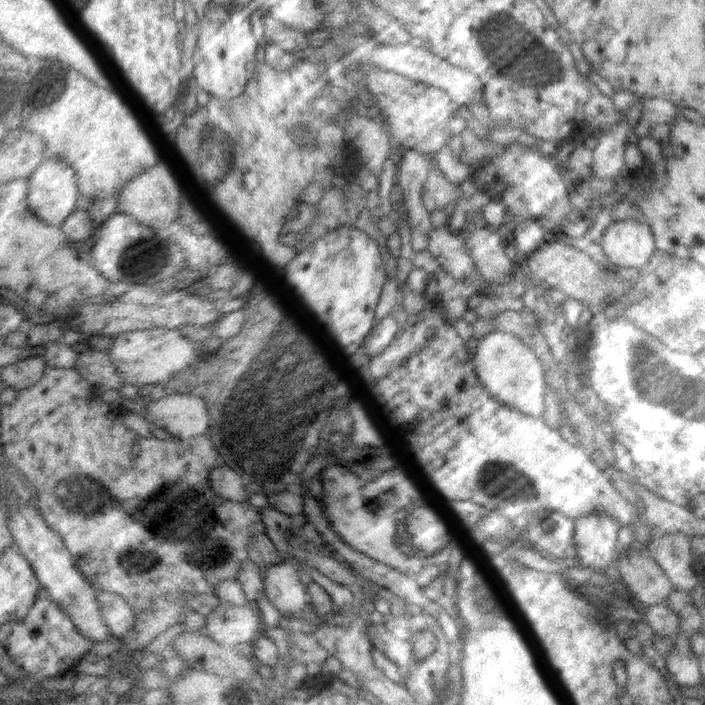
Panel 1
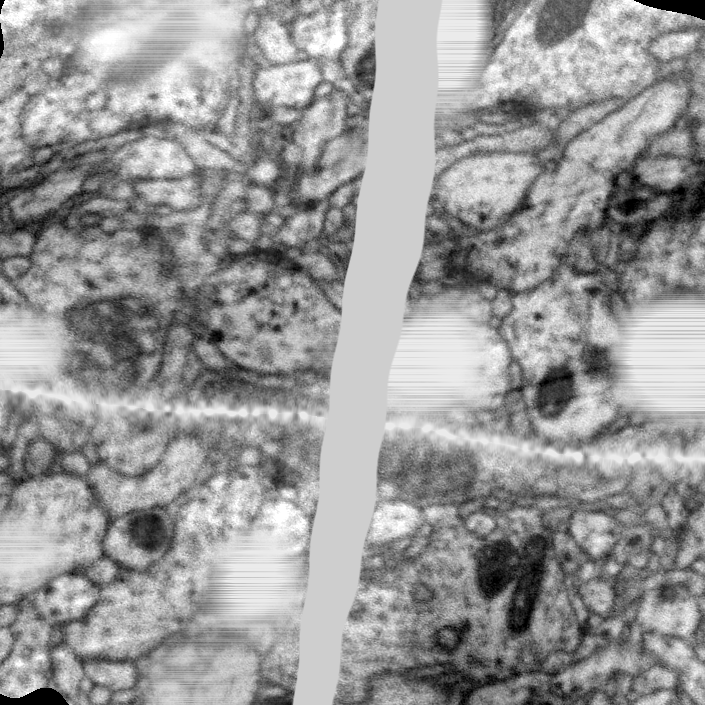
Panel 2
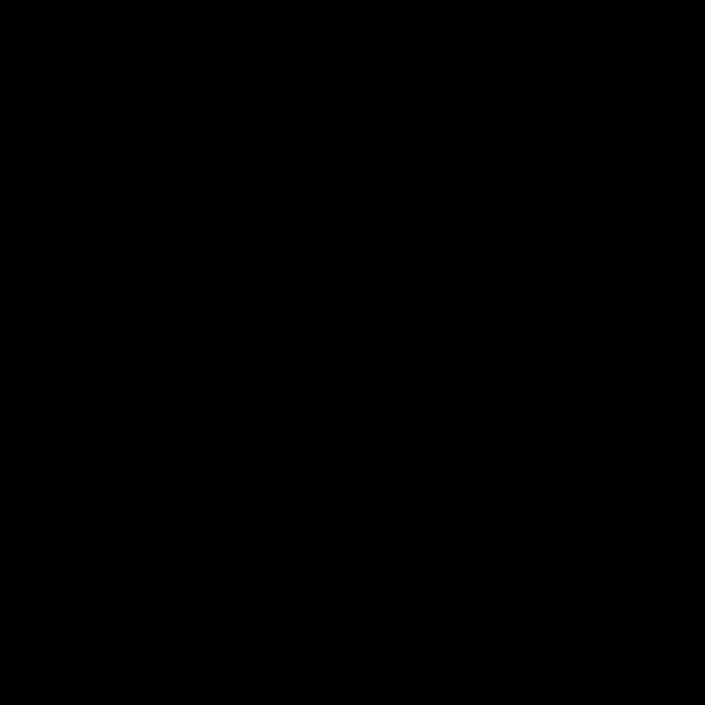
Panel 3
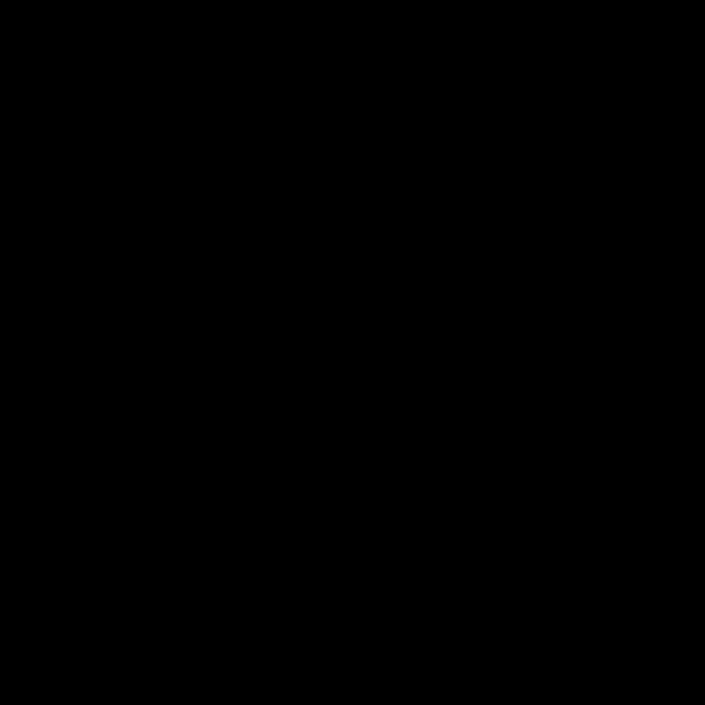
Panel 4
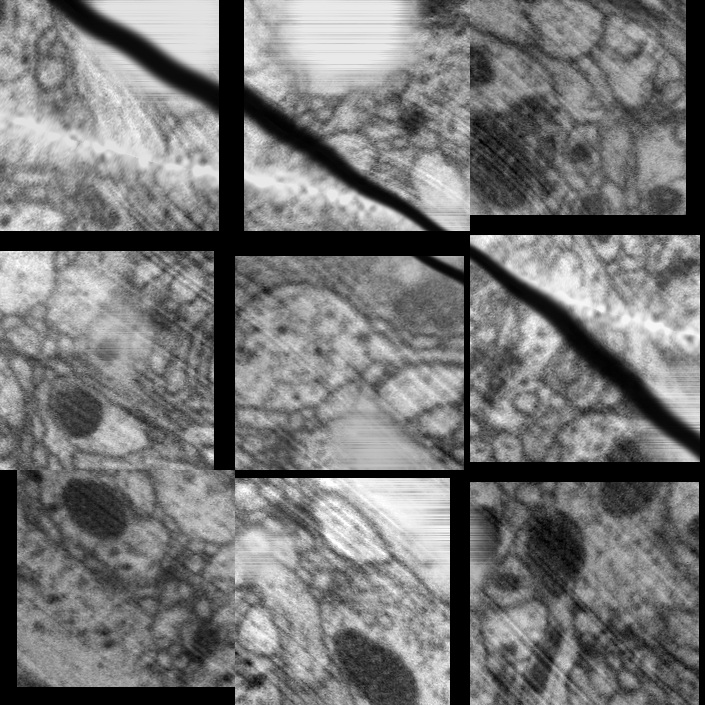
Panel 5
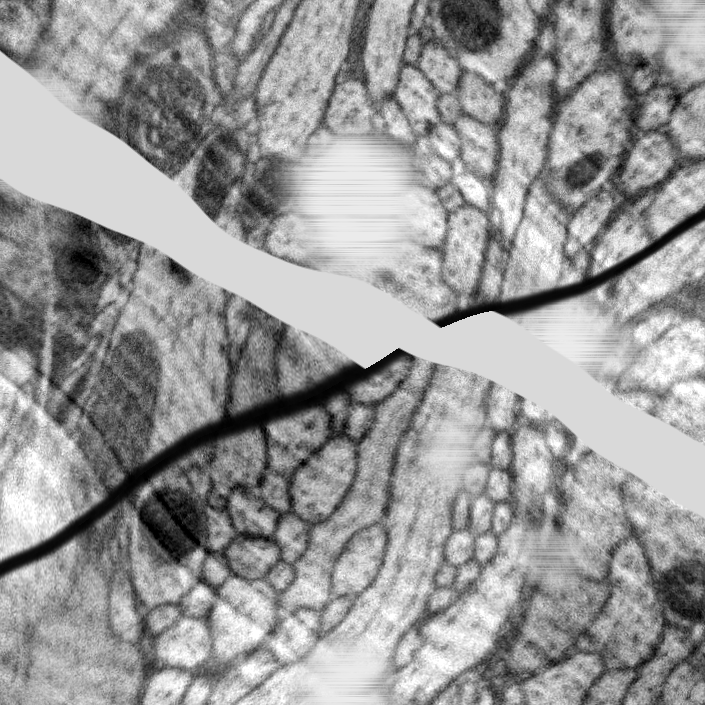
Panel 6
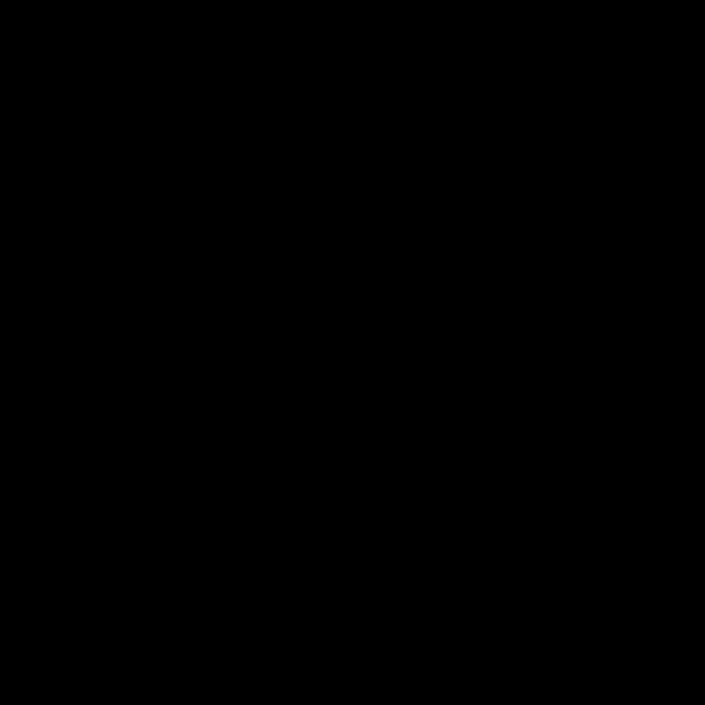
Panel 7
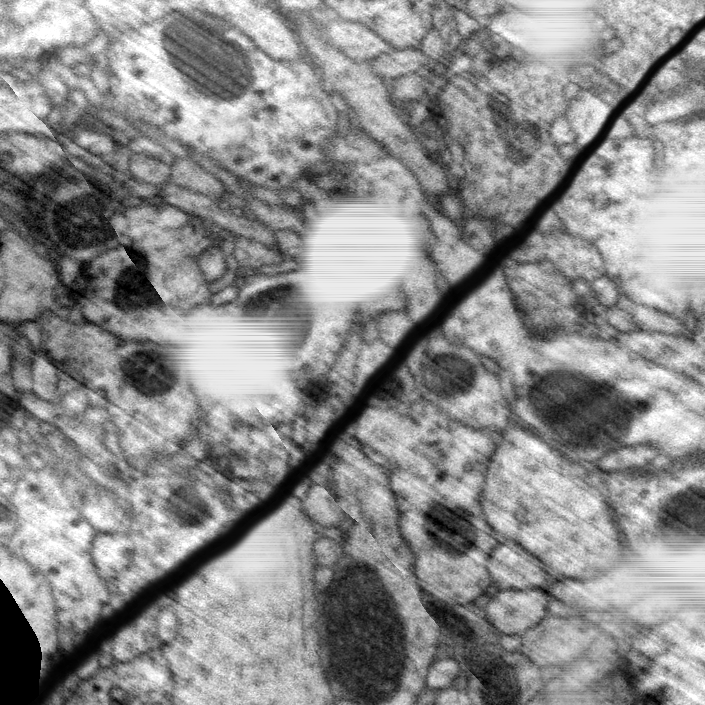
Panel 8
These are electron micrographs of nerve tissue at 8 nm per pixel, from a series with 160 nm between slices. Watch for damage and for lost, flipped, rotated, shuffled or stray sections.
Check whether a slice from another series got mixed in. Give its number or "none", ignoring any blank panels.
6

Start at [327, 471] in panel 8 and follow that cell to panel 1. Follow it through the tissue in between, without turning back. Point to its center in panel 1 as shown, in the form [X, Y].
[150, 357]

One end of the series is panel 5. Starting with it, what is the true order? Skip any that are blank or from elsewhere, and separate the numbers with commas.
5, 1, 2, 8

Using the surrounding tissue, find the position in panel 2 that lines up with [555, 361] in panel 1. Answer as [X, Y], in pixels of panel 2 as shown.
[475, 146]

